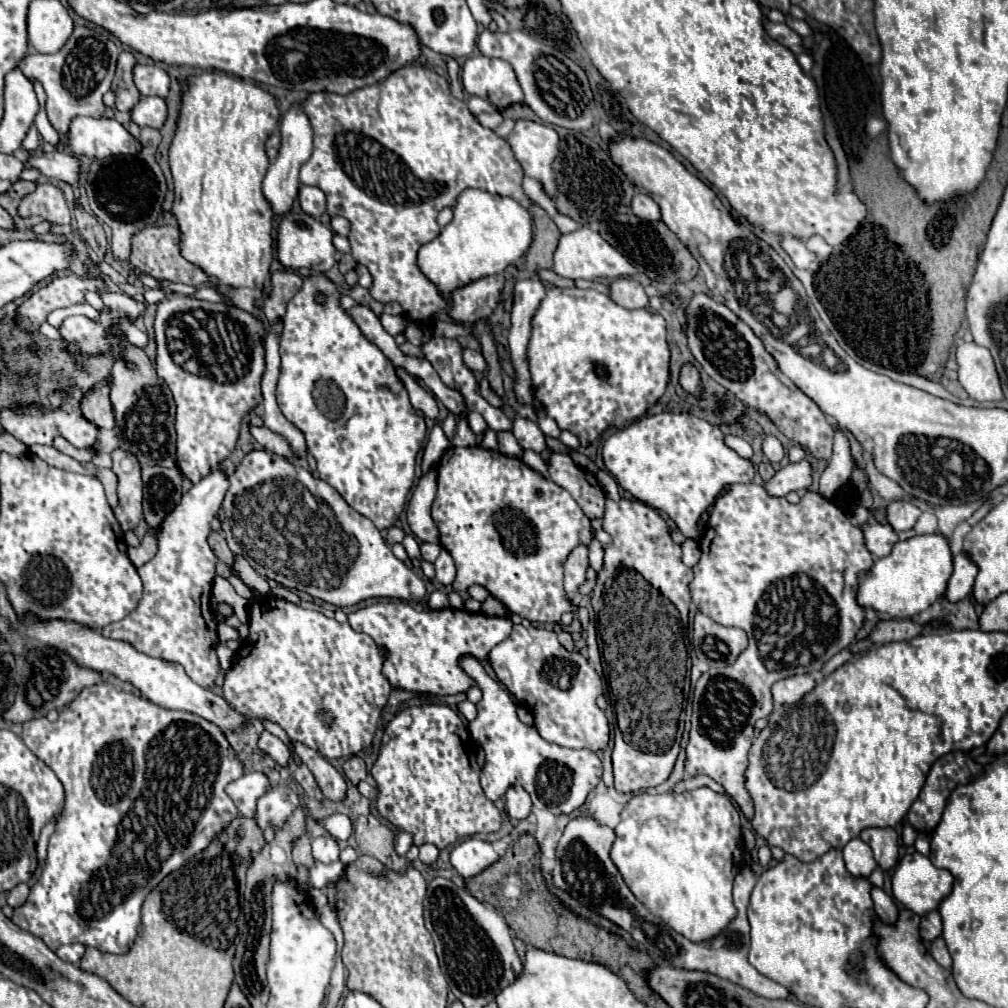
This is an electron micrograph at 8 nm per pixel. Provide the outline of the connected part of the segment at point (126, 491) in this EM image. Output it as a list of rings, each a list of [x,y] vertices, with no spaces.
[[[116,449],[112,453],[112,471],[118,475],[118,507],[114,515],[124,531],[136,529],[142,519],[142,483],[140,483],[140,463],[136,463],[134,455]]]

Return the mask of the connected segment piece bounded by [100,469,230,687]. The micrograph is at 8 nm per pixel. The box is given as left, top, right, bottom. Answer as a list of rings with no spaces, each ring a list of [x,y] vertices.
[[[214,469],[184,493],[176,511],[172,511],[168,519],[164,519],[164,527],[160,527],[156,557],[138,569],[144,583],[144,595],[138,607],[122,621],[110,623],[100,631],[104,637],[130,643],[140,653],[180,663],[188,677],[202,687],[212,687],[218,675],[218,623],[210,607],[206,609],[204,605],[210,603],[218,563],[218,557],[208,547],[210,521],[218,513],[228,487],[226,473]]]

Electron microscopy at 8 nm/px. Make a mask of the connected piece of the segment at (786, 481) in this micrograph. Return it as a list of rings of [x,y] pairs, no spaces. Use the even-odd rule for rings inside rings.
[[[802,459],[798,463],[788,463],[786,467],[782,467],[768,483],[766,489],[770,495],[776,497],[784,497],[790,491],[800,491],[800,489],[808,489],[812,485],[812,465]]]

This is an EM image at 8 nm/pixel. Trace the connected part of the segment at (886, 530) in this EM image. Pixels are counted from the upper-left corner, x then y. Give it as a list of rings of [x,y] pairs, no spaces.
[[[862,525],[860,527],[864,531],[864,539],[866,539],[866,547],[868,551],[878,559],[878,557],[886,557],[894,543],[898,542],[898,534],[890,525]]]

